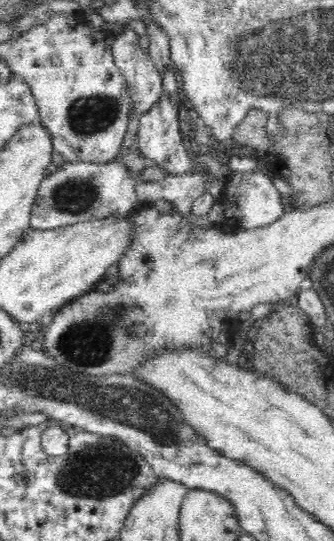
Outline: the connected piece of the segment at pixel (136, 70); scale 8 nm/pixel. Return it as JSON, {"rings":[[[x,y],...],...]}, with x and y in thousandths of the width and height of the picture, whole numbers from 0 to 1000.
{"rings":[[[380,50],[344,65],[338,105],[371,139],[407,216],[446,205],[491,174],[488,140],[446,96],[416,85],[416,65]]]}

